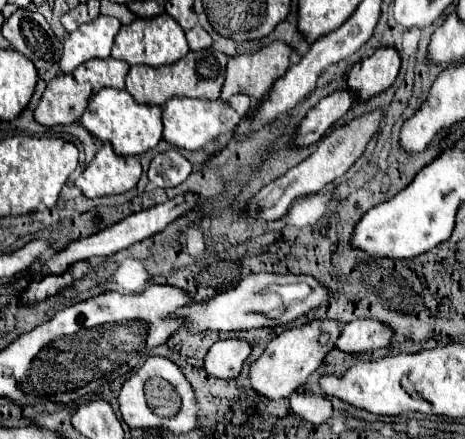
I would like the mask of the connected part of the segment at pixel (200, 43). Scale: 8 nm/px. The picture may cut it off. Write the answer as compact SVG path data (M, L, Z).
M199 24L193 26L191 30L187 30L185 36L187 36L187 42L189 42L191 50L205 50L205 48L211 46L211 36Z

